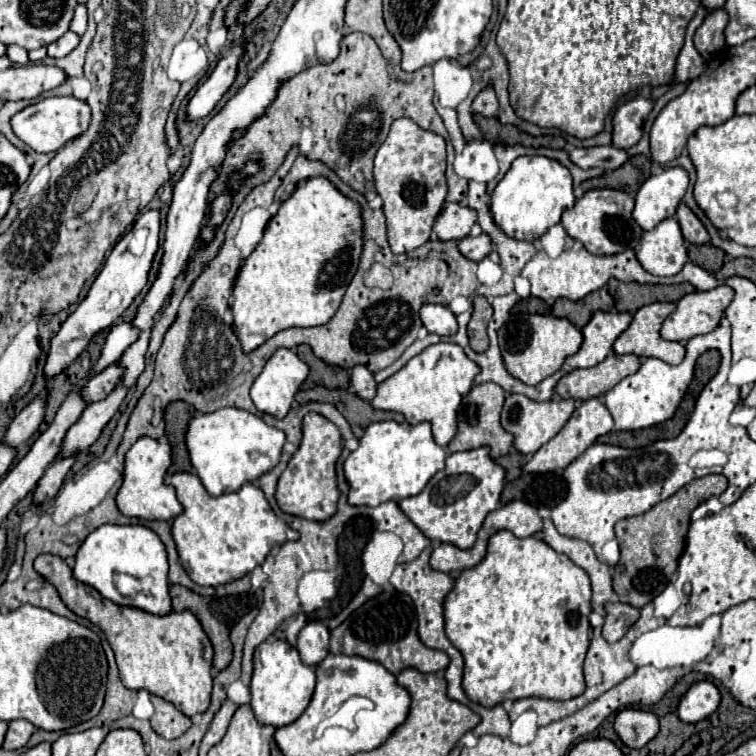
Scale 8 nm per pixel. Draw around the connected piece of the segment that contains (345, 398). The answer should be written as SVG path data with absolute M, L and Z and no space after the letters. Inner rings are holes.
M315 386L311 390L305 392L297 392L295 400L299 404L307 404L307 402L329 402L333 404L351 424L351 430L355 434L355 438L361 438L365 428L371 422L381 422L381 420L395 420L395 422L405 422L405 418L397 412L385 412L385 410L377 410L371 404L367 404L365 400L353 396L349 390L329 390L323 386Z

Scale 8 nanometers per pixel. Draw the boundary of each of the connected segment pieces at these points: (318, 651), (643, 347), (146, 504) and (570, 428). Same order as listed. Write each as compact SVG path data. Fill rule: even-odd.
M309 622L297 638L297 652L303 664L317 666L329 654L329 628L321 622Z
M655 302L639 308L633 316L633 324L617 338L613 350L617 354L653 356L669 364L679 364L685 358L685 346L681 342L667 342L659 330L663 320L675 312L671 302Z
M143 436L137 440L125 458L123 484L117 492L117 506L121 514L139 518L139 520L173 520L183 512L181 502L177 500L171 486L165 486L165 474L171 466L171 446L161 444L153 438Z
M591 398L579 404L579 408L575 408L573 416L569 418L569 422L563 426L563 430L551 438L547 444L543 444L525 464L525 472L531 474L545 474L545 472L553 472L553 470L563 470L567 468L575 458L579 458L599 436L611 432L613 428L613 418L607 410L607 406L599 400L599 398Z

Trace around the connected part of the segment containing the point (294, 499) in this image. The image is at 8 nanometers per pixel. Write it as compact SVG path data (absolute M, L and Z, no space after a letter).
M319 414L305 416L303 440L299 444L299 450L289 460L277 484L279 508L287 514L307 518L313 522L329 520L337 512L337 500L341 494L337 488L337 470L335 470L341 450L343 450L341 432L337 430L335 424L329 424L329 420L325 420Z

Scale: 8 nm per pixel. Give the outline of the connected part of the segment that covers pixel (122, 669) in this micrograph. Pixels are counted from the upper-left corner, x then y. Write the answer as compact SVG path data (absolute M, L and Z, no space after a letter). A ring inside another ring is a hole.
M53 554L37 556L35 570L57 588L61 600L67 604L69 610L73 610L81 618L87 618L103 630L115 652L119 676L125 688L147 690L171 702L189 718L209 708L213 680L213 646L207 634L203 632L199 620L191 612L171 612L167 616L153 616L137 608L117 606L111 600L103 598L95 588L79 584L73 578L73 570L67 566L67 562Z

